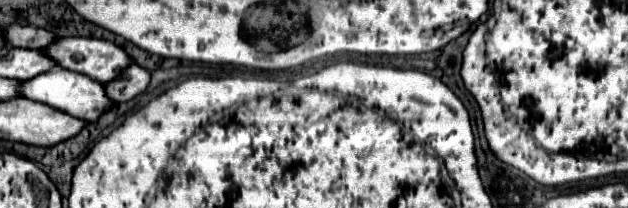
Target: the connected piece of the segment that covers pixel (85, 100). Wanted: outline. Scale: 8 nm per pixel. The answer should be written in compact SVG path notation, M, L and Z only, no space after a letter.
M54 66L54 70L48 70L46 74L38 74L30 80L22 80L20 82L20 96L54 106L56 110L62 110L66 114L74 114L74 118L82 118L82 120L90 120L90 122L94 122L108 108L108 98L104 94L104 86L100 82L92 82L84 74L68 72L68 70L62 70L56 66Z

